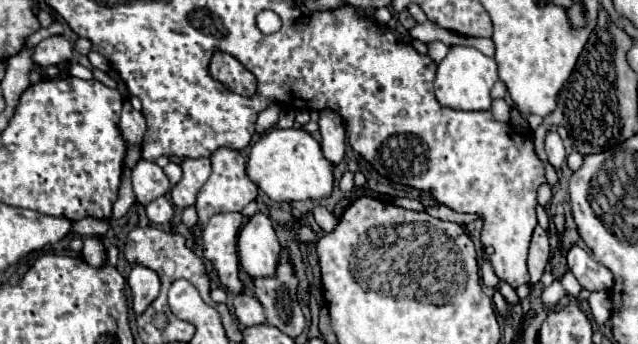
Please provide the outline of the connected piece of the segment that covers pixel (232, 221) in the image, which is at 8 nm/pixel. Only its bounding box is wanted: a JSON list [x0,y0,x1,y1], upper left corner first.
[203,212,243,292]

